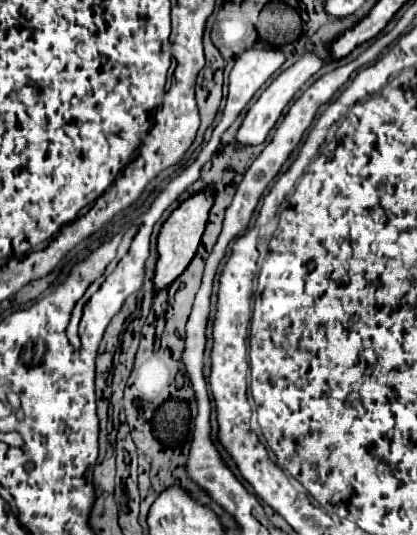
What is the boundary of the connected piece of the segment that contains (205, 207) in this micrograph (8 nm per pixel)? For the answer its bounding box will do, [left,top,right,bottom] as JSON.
[152,189,214,293]

